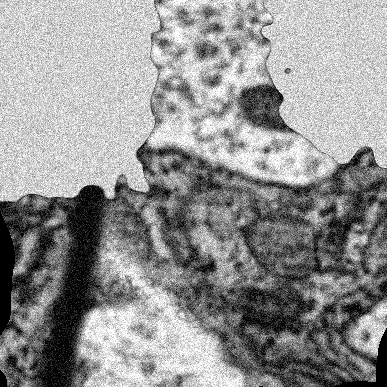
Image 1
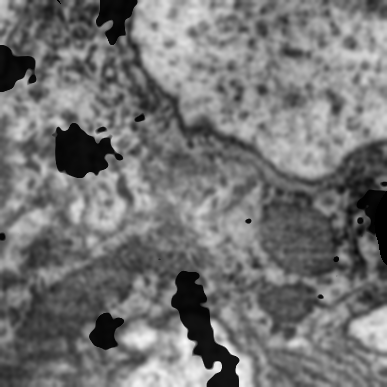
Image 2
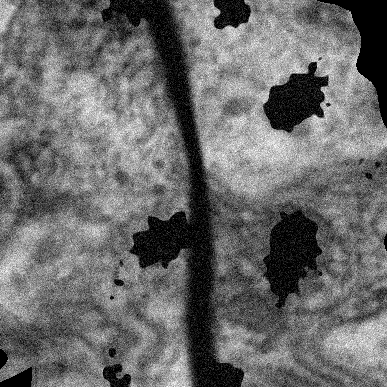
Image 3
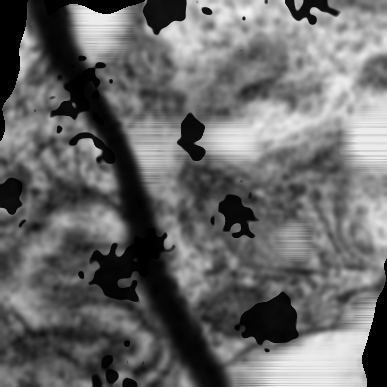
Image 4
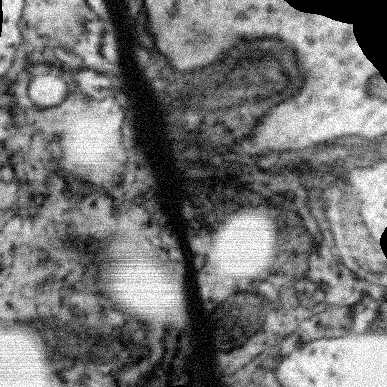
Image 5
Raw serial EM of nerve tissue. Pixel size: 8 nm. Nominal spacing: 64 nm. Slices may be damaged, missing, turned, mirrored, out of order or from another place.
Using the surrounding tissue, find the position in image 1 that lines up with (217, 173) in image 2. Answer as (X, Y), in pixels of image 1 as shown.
(182, 177)

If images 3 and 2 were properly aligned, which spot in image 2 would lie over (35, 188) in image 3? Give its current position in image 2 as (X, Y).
(43, 177)

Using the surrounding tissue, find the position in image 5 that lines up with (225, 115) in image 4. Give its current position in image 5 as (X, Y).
(223, 127)

